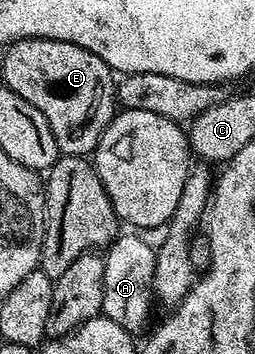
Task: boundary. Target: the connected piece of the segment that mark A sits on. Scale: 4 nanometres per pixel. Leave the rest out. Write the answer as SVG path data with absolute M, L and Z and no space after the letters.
M136 232L122 233L113 239L104 251L103 304L101 314L115 320L124 330L137 336L149 322L149 313L155 307L153 297L153 273L155 272L155 250L143 244Z

